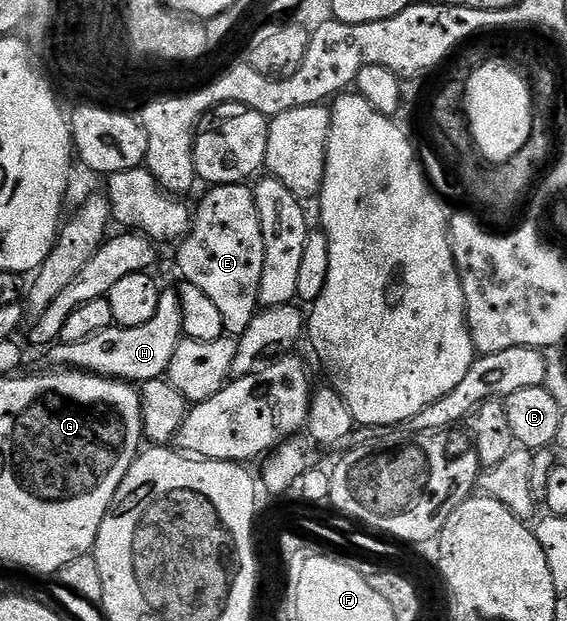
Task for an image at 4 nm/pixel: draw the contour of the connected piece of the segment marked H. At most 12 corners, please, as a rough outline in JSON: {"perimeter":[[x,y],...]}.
{"perimeter":[[177,290],[156,317],[59,342],[55,368],[145,385],[163,378],[183,338]]}

